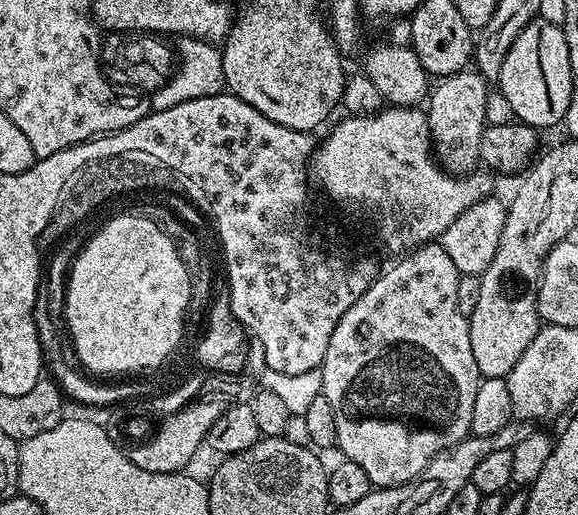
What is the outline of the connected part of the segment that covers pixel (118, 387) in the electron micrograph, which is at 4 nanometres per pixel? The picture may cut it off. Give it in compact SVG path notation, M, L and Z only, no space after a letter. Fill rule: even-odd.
M45 281L38 291L38 299L34 305L34 319L40 336L42 365L45 373L53 378L71 403L83 402L86 406L110 406L113 403L126 402L122 394L130 394L130 390L134 390L134 384L128 384L125 380L99 380L87 373L82 363L79 362L74 351L74 342L70 339L70 332L66 328L66 311L59 312L58 322L50 318L50 285Z

